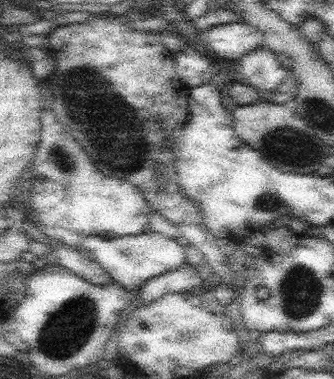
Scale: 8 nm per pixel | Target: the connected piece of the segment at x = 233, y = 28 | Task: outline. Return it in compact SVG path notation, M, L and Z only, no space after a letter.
M248 23L217 25L202 32L201 44L214 51L219 59L240 59L263 46L263 32Z

